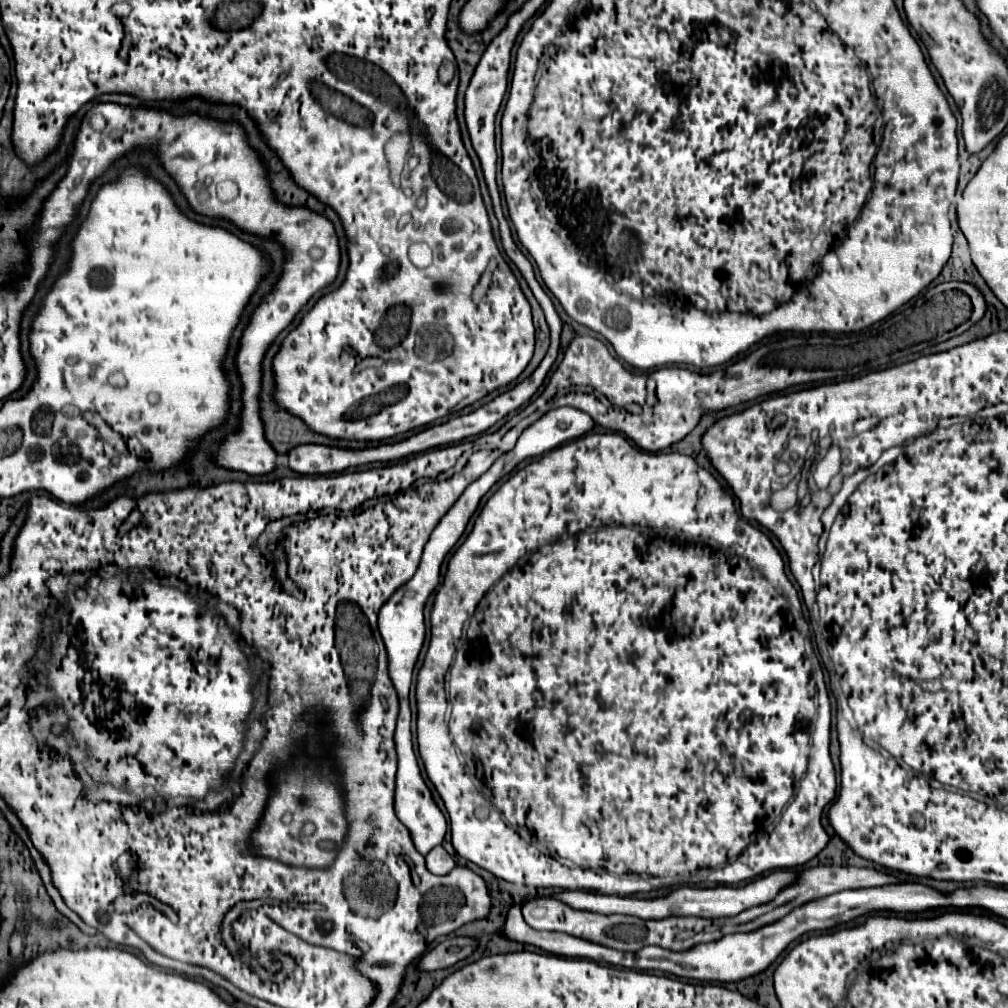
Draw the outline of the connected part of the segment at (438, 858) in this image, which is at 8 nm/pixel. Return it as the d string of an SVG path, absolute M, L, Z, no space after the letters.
M436 846L426 854L426 868L436 876L448 874L454 866L456 866L454 860L448 856L448 852L442 846Z

